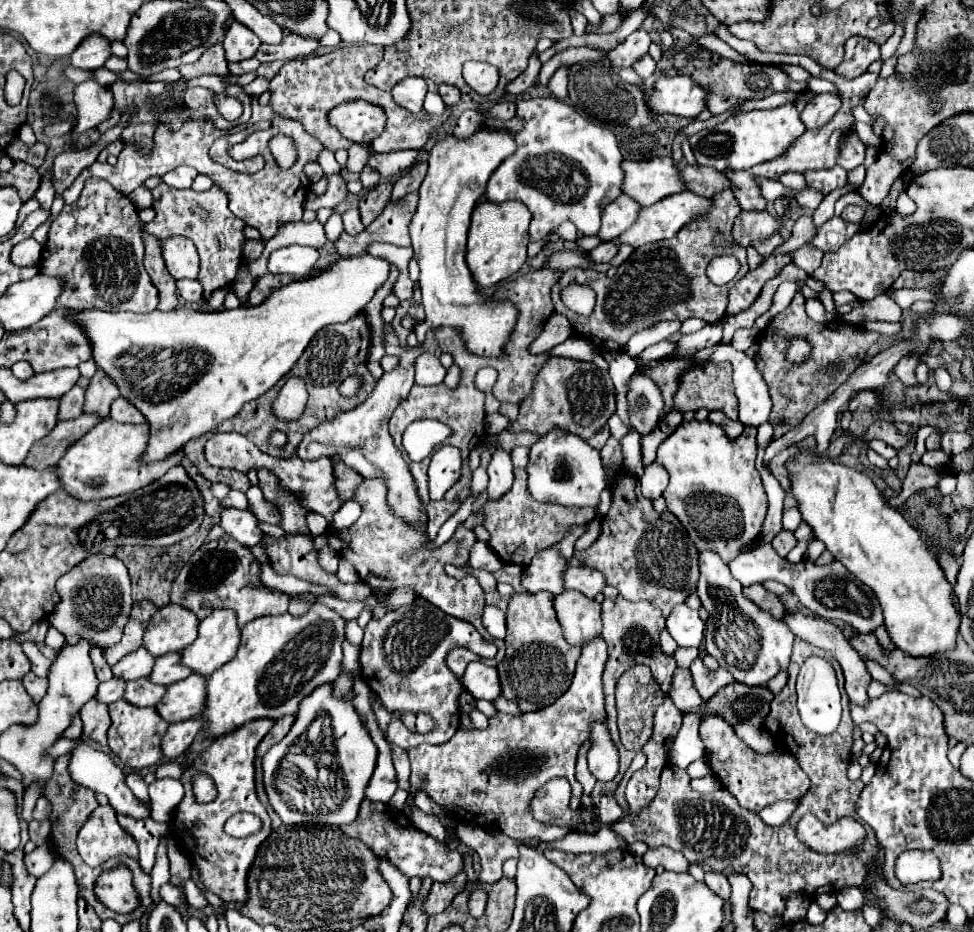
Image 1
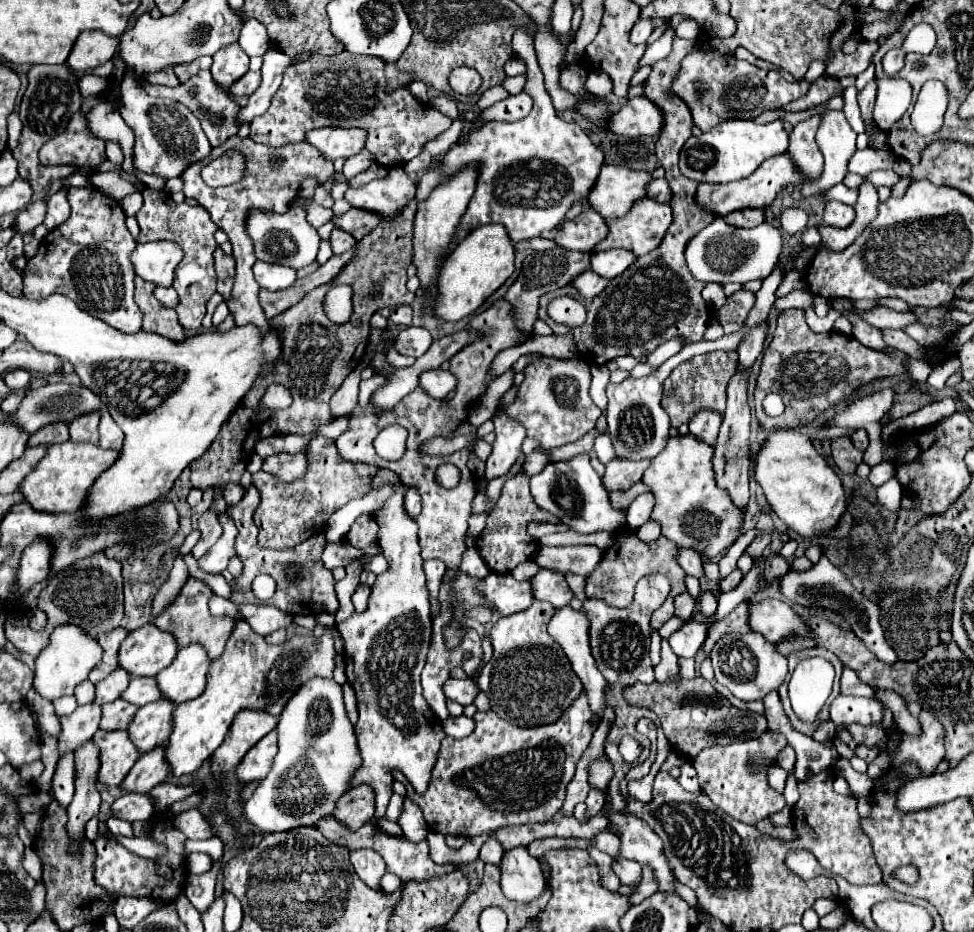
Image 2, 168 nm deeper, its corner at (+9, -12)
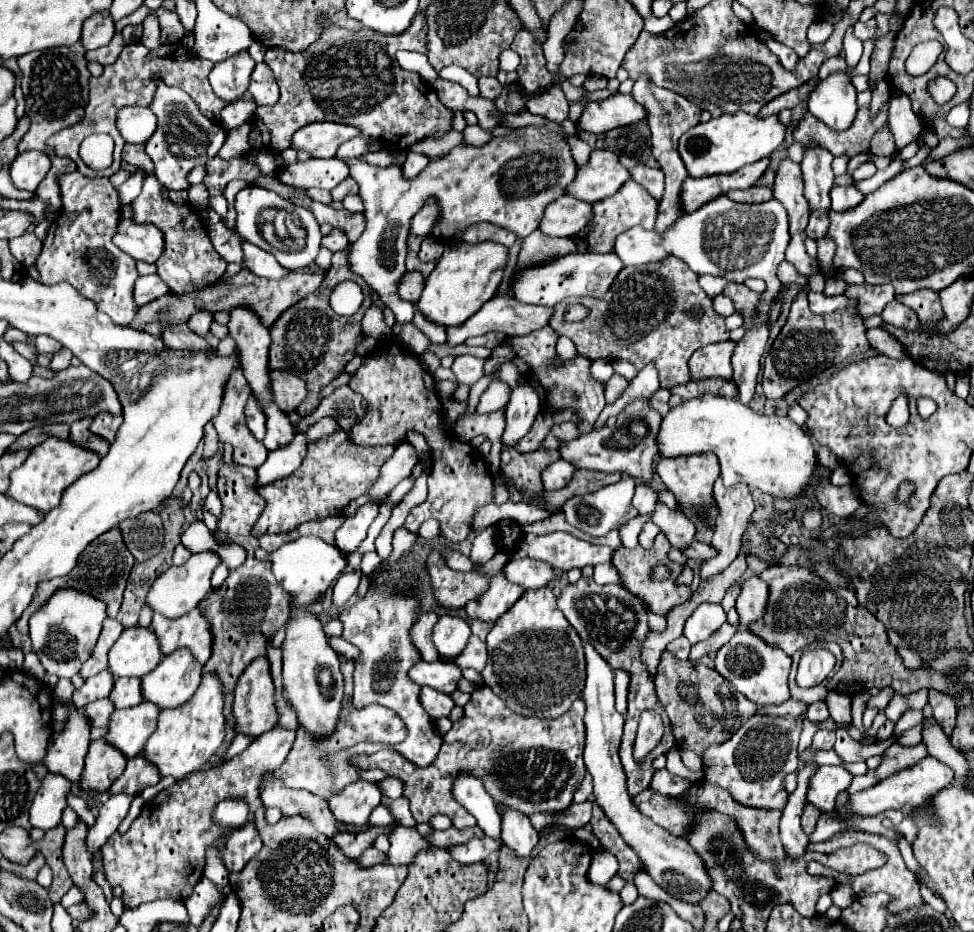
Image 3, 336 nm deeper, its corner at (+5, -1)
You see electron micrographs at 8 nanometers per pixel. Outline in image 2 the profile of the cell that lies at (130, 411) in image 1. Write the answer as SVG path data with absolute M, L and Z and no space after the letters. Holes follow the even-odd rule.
M102 410L102 418L100 418L100 446L108 448L108 450L116 450L120 452L122 448L122 430L118 428L118 424L112 420L110 412Z

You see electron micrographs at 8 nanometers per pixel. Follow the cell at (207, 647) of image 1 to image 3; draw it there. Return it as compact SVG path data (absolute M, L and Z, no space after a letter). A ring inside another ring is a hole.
M188 649L166 655L154 671L142 677L144 701L156 703L160 709L174 709L186 703L198 689L202 665L194 661Z

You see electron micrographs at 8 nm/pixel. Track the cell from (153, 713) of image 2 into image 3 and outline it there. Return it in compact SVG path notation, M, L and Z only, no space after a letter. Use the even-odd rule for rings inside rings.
M142 701L130 709L118 709L110 717L106 739L118 747L128 759L142 753L142 745L158 725L158 705Z

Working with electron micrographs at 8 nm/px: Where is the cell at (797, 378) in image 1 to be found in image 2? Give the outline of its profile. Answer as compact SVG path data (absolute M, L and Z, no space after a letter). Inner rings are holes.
M798 308L784 310L778 318L774 338L768 350L764 352L760 364L760 374L754 390L756 418L766 432L790 430L790 428L798 428L800 424L810 424L820 412L840 402L858 386L876 378L904 376L906 370L902 366L902 360L904 356L898 350L876 352L862 346L856 338L842 336L840 332L816 334L808 328L804 320L804 310ZM770 392L780 394L786 406L784 414L778 418L770 418L762 408L762 400Z

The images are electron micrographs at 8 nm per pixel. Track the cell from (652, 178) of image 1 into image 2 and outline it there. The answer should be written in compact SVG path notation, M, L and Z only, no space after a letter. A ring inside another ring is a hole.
M604 164L600 170L600 176L596 178L590 194L588 194L588 206L600 212L606 218L624 216L634 200L646 196L646 184L650 182L648 172L630 170L626 166L610 166Z

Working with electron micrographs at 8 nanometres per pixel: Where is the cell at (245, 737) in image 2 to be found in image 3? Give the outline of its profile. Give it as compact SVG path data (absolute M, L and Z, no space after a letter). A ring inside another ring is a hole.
M266 657L254 659L246 671L240 675L238 685L234 689L234 703L232 703L232 715L234 715L234 731L250 737L258 737L278 725L278 709L276 709L276 689L270 677L270 667Z

